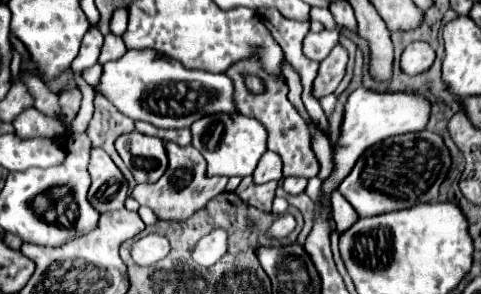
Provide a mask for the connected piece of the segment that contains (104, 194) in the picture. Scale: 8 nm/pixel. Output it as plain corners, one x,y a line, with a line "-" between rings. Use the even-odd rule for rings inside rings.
102,148
90,150
88,172
92,176
92,186
88,190
90,204
98,212
124,208
124,200
128,196
128,182

